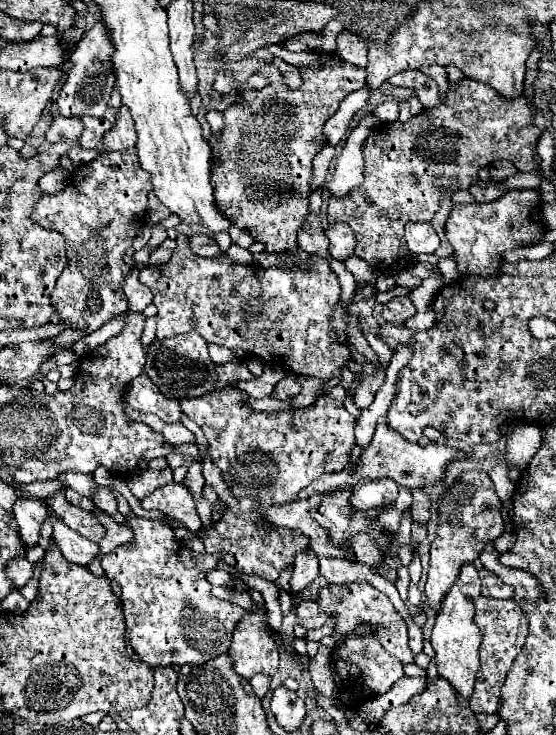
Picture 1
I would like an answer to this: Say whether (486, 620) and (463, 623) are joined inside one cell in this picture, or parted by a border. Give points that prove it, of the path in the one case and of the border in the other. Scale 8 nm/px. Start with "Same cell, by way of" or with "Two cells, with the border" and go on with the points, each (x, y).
Two cells, with the border (469, 701), (470, 697), (473, 696), (476, 675), (479, 673), (479, 648), (483, 641), (483, 633), (473, 620), (475, 615), (474, 603), (482, 595)

